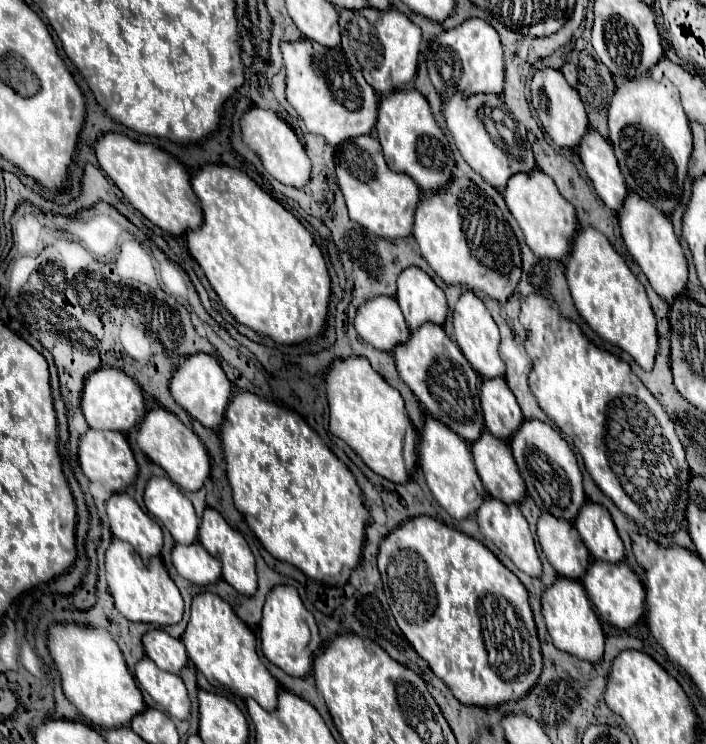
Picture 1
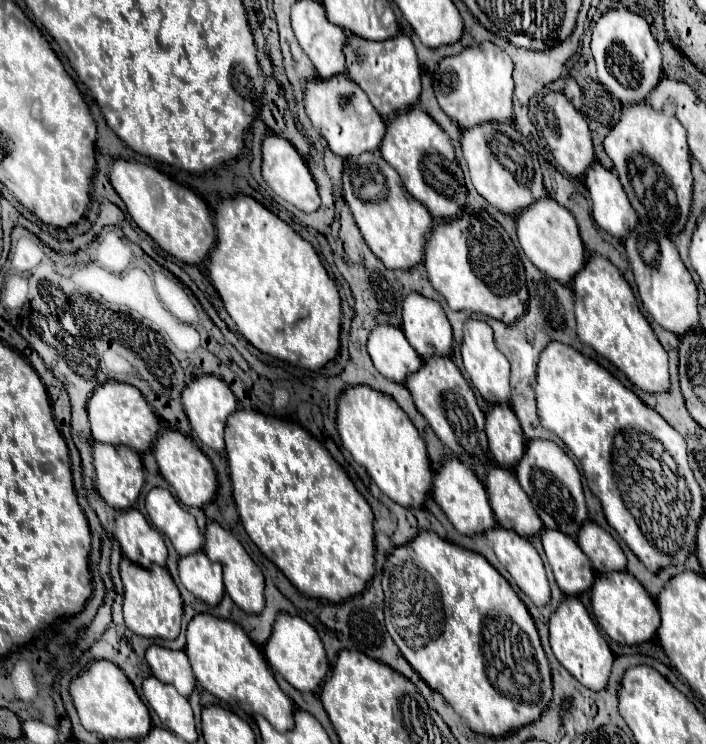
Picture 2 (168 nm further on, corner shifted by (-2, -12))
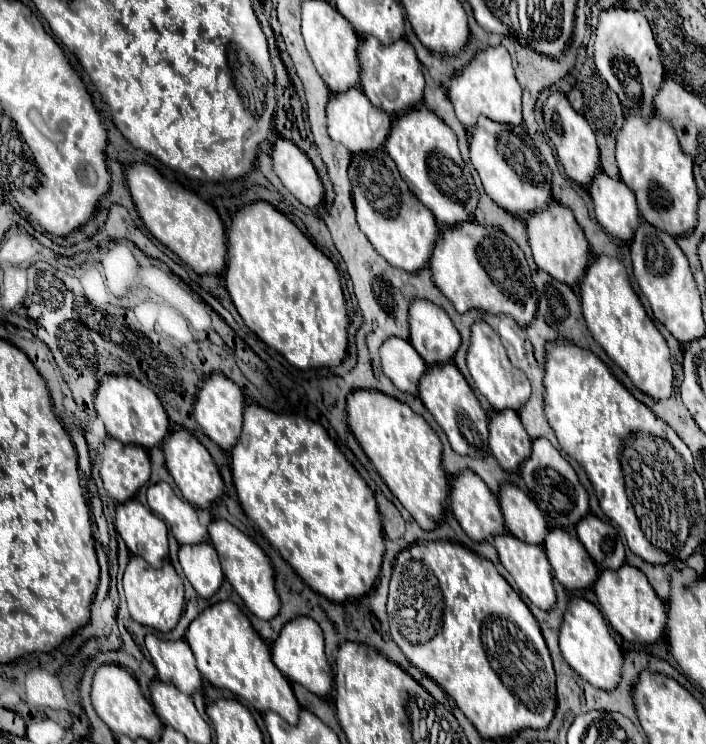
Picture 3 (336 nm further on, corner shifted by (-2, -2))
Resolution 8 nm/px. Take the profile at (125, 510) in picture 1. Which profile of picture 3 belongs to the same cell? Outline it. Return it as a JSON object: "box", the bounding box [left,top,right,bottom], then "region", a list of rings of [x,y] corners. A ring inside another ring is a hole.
{"box":[116,500,168,566],"region":[[[138,500],[116,506],[116,530],[132,554],[142,556],[150,566],[162,566],[168,554],[166,524]]]}

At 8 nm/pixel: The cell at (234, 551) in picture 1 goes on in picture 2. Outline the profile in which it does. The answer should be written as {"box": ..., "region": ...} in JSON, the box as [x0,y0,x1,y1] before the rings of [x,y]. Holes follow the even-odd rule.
{"box":[204,522,264,614],"region":[[[210,522],[206,528],[206,542],[204,552],[210,560],[218,560],[224,568],[224,588],[228,596],[248,614],[258,614],[264,608],[264,576],[260,568],[254,564],[254,560],[248,556],[244,546],[218,522]]]}

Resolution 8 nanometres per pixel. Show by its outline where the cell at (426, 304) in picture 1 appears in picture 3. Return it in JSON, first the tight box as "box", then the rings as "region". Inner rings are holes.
{"box":[410,300,460,366],"region":[[[414,300],[410,306],[410,344],[428,366],[446,364],[460,348],[460,334],[440,306]]]}

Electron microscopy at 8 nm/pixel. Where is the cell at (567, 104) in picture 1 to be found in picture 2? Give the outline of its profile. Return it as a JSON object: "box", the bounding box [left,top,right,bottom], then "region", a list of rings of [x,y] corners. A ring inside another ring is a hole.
{"box":[536,92,596,178],"region":[[[548,92],[536,106],[536,120],[548,142],[548,148],[550,148],[556,164],[564,172],[568,172],[568,176],[574,176],[574,178],[582,176],[586,172],[586,168],[596,160],[588,122],[582,116],[582,112],[576,110],[562,92]]]}

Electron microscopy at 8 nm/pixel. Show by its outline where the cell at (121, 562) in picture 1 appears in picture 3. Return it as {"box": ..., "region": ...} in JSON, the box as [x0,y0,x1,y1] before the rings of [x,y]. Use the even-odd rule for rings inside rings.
{"box":[122,556,184,632],"region":[[[132,556],[124,570],[122,584],[124,584],[124,594],[126,594],[130,616],[138,624],[150,626],[160,632],[170,632],[178,624],[184,612],[184,584],[168,560],[162,564],[162,568],[152,568],[144,562],[144,558]]]}

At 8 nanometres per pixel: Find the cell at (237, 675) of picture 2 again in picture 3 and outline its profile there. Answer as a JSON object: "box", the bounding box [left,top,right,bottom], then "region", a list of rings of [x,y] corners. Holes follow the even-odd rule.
{"box":[186,600,300,724],"region":[[[224,600],[204,608],[190,622],[186,642],[190,644],[198,670],[206,682],[248,700],[258,712],[272,710],[280,714],[288,724],[298,722],[300,704],[292,692],[290,682],[274,666],[270,658],[270,646],[256,634],[250,620],[234,602]]]}

